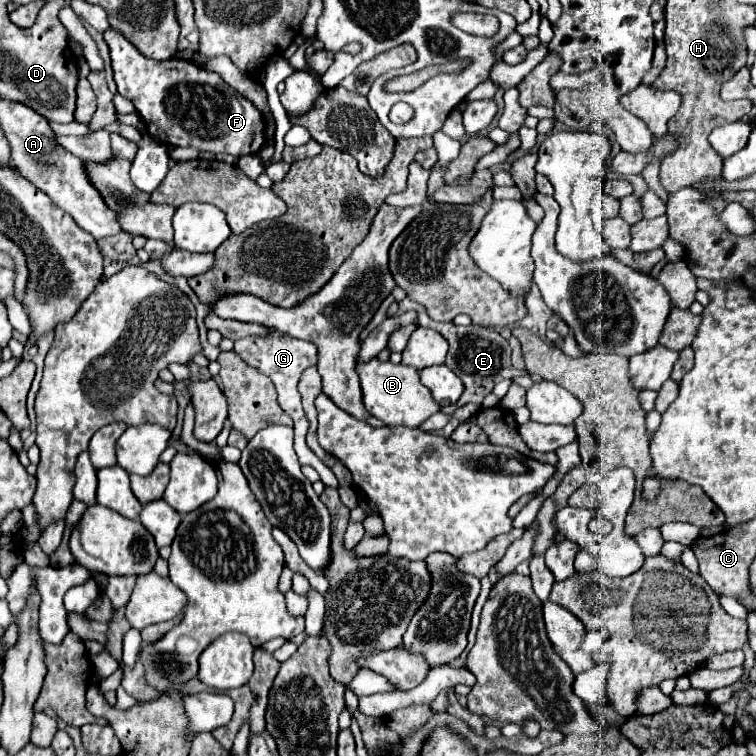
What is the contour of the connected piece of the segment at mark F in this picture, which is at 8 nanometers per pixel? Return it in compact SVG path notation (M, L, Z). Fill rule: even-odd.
M107 28L103 34L115 72L117 90L131 100L143 118L147 132L163 144L191 146L213 154L227 152L233 156L255 154L265 140L263 114L247 98L225 86L219 74L205 70L195 62L155 62L137 52L137 48L117 30Z

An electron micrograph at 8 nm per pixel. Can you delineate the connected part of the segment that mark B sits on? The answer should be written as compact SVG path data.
M373 358L367 364L357 366L357 374L361 380L363 390L363 404L371 416L381 420L385 426L407 426L417 428L421 426L429 416L439 412L439 404L431 398L431 390L427 390L415 368L403 366L403 364L391 364L391 362L379 362Z

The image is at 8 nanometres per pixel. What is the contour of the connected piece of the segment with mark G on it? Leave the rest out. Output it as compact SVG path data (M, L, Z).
M267 328L267 334L265 336L247 336L243 340L235 340L235 348L233 348L243 362L247 362L249 366L261 370L265 376L271 378L271 382L275 384L277 388L277 394L279 394L279 406L293 418L293 430L295 430L295 452L297 452L297 458L299 458L299 464L301 466L313 466L319 476L321 476L321 482L325 486L333 486L337 488L337 478L333 476L333 472L309 450L309 446L305 444L305 434L307 434L307 428L309 428L309 422L305 418L305 412L301 408L301 394L297 390L297 382L299 382L299 376L303 370L307 370L309 366L315 366L317 364L317 346L307 342L307 340L301 340L301 338L291 338L275 328Z

